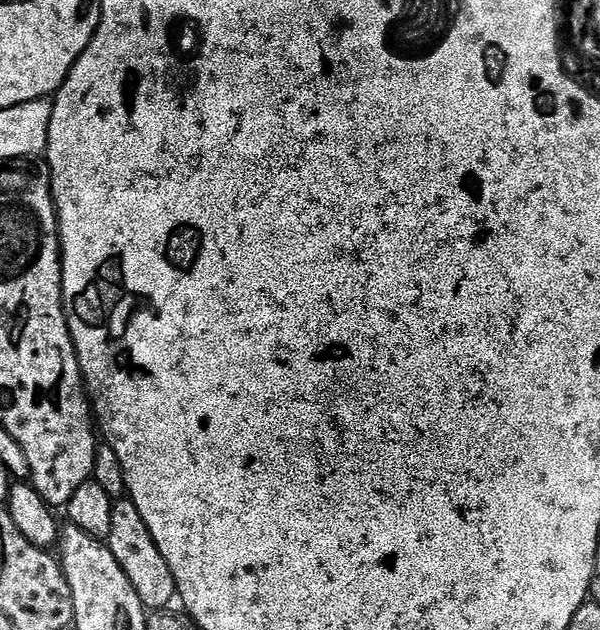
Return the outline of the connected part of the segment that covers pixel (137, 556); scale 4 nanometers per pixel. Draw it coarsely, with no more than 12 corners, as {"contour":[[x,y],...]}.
{"contour":[[132,499],[111,509],[107,546],[150,612],[178,598]]}

